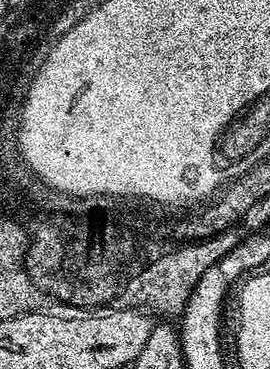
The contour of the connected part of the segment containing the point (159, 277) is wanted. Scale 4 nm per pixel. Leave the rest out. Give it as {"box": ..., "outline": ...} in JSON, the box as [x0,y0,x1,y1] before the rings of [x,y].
{"box":[122,230,238,317],"outline":[[[226,230],[210,239],[197,239],[195,242],[184,242],[172,251],[158,257],[153,263],[147,263],[145,268],[132,281],[122,295],[123,306],[128,309],[143,309],[156,317],[179,317],[184,312],[186,301],[190,301],[190,293],[203,275],[230,249],[234,249],[238,239],[231,230]]]}

